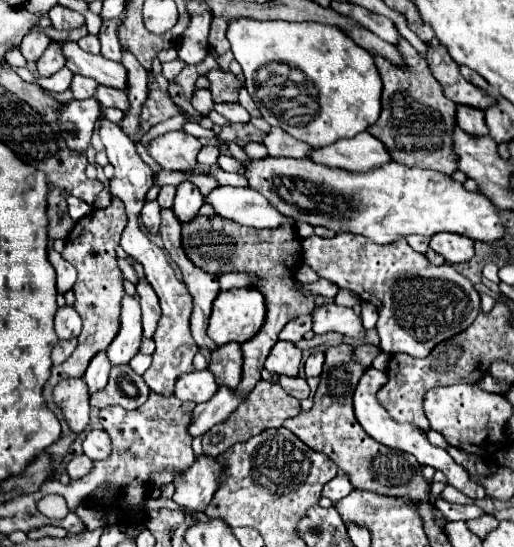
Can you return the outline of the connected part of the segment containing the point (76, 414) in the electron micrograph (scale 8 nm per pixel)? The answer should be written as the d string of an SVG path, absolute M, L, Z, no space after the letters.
M64 378L54 388L54 402L62 406L66 422L74 432L84 432L88 426L88 386L84 378Z

